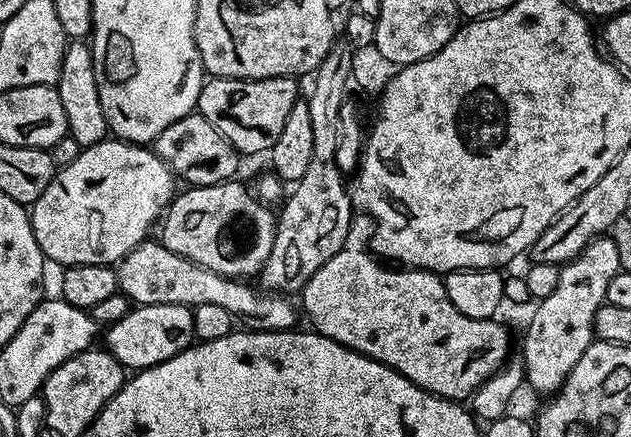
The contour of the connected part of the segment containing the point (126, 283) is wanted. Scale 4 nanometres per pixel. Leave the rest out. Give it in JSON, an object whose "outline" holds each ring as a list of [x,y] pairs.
{"outline":[[[160,241],[136,245],[117,263],[116,270],[119,292],[134,305],[184,305],[193,309],[211,303],[228,309],[235,317],[243,315],[251,328],[260,331],[289,331],[295,326],[294,307],[287,296],[257,286],[249,287],[249,282],[230,279],[227,275],[217,275],[180,253],[172,253],[172,249]]]}

